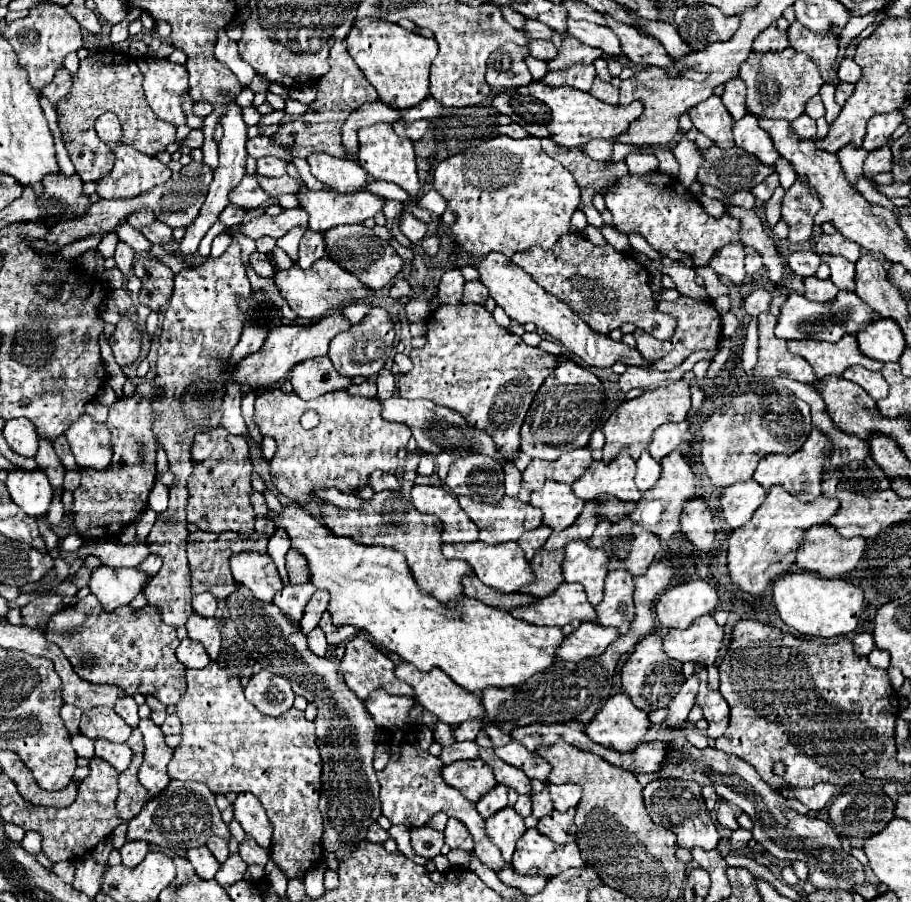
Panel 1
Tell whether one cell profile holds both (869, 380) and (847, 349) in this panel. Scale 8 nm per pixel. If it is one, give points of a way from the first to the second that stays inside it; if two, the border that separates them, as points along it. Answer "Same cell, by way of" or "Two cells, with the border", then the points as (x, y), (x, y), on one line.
Two cells, with the border (841, 376), (844, 374), (845, 369), (855, 365), (862, 365), (865, 369), (869, 369), (869, 371), (880, 372)

